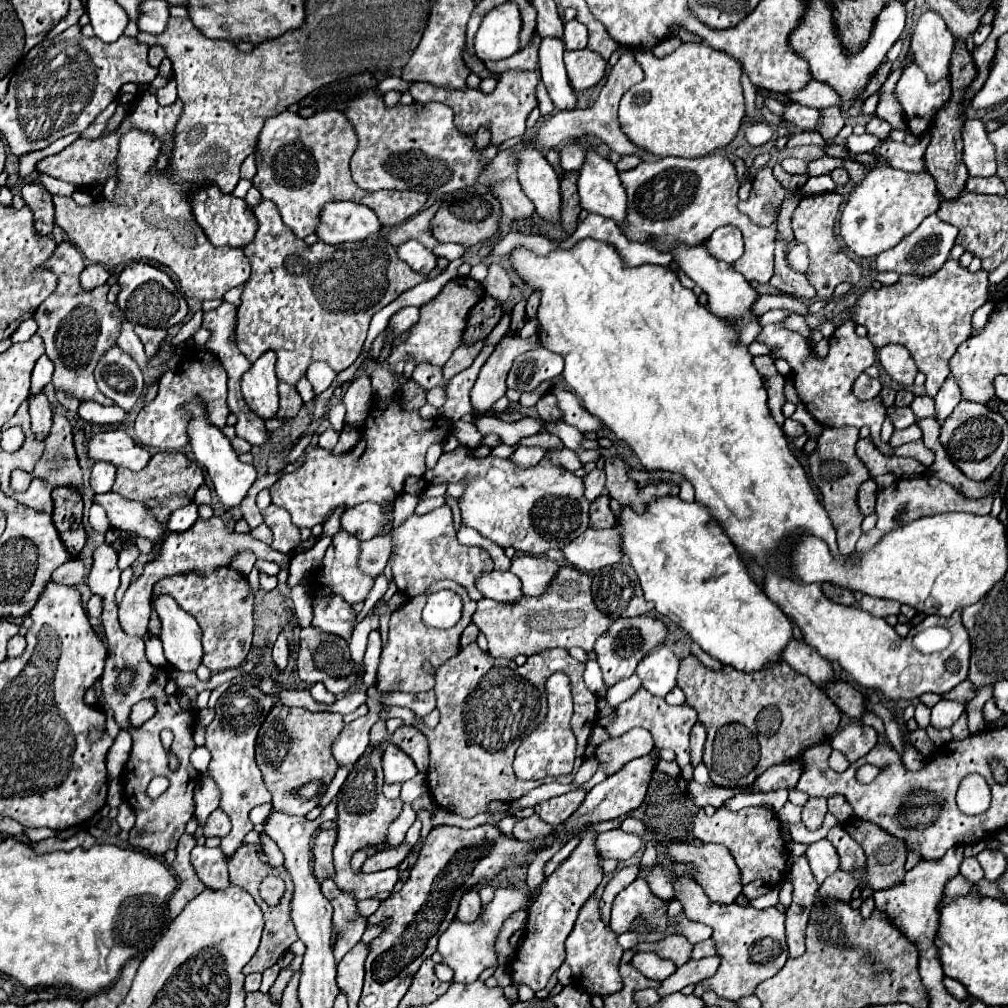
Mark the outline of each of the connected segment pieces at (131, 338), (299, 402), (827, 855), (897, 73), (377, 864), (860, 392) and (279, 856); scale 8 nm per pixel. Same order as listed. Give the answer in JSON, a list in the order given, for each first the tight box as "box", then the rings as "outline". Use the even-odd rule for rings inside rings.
[{"box":[117,319,149,369],"outline":[[[123,319],[123,323],[121,323],[121,333],[119,333],[119,337],[117,337],[117,345],[119,345],[125,353],[129,353],[129,355],[141,365],[141,369],[145,369],[149,357],[145,357],[145,351],[143,351],[143,347],[141,347],[139,337],[137,337],[135,331],[133,331],[133,325],[131,325],[129,321],[125,321],[125,319]]]},{"box":[275,382,303,421],"outline":[[[279,382],[278,392],[280,408],[279,413],[275,417],[283,419],[283,421],[291,421],[299,413],[299,409],[303,407],[303,399],[299,397],[299,393],[291,385],[284,382]]]},{"box":[805,839,839,883],"outline":[[[827,839],[811,843],[807,847],[805,857],[807,857],[809,865],[811,865],[811,871],[813,871],[815,879],[817,879],[817,883],[823,883],[839,867],[837,851],[833,849],[833,845]]]},{"box":[875,57,911,131],"outline":[[[905,57],[905,59],[901,61],[901,65],[899,65],[895,71],[891,71],[891,75],[889,75],[887,81],[885,81],[885,85],[881,87],[881,101],[879,101],[877,111],[875,111],[875,113],[877,113],[881,119],[885,119],[893,129],[901,129],[901,131],[907,129],[907,121],[905,121],[905,115],[903,115],[903,109],[901,109],[899,101],[897,101],[895,95],[893,95],[893,89],[895,89],[895,83],[899,81],[903,69],[905,69],[909,63],[911,63],[911,57]]]},{"box":[361,845,409,873],"outline":[[[399,845],[395,849],[381,849],[375,855],[367,857],[367,861],[361,867],[361,873],[375,873],[375,871],[383,871],[389,867],[399,867],[399,863],[403,863],[407,855],[409,855],[407,845]]]},{"box":[853,373,881,401],"outline":[[[861,373],[861,375],[857,377],[857,381],[853,384],[853,395],[855,395],[857,399],[861,399],[861,401],[875,399],[875,397],[879,395],[879,391],[881,391],[879,379],[871,379],[871,377],[865,375],[865,373]]]},{"box":[260,833,284,867],"outline":[[[260,833],[260,839],[264,847],[264,853],[267,857],[268,864],[273,867],[282,866],[284,863],[284,856],[277,844],[265,833]]]}]

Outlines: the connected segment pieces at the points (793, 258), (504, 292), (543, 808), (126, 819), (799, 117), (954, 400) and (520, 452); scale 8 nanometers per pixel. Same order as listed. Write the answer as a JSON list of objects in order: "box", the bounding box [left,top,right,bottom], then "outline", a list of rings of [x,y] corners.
[{"box":[787,243,809,273],"outline":[[[795,243],[795,245],[789,247],[787,259],[789,259],[789,265],[791,265],[795,271],[799,271],[799,273],[805,273],[805,269],[809,267],[807,249],[805,249],[805,245],[801,245],[801,243]]]},{"box":[483,265,512,301],"outline":[[[491,265],[487,277],[483,279],[483,287],[491,297],[499,301],[507,301],[507,297],[511,294],[512,283],[508,273],[501,265]]]},{"box":[535,789,585,825],"outline":[[[573,789],[565,795],[559,795],[559,797],[537,803],[535,813],[551,825],[561,825],[561,821],[565,821],[565,817],[573,815],[573,811],[577,809],[577,805],[581,805],[583,799],[585,799],[585,791],[583,789]]]},{"box":[115,803,135,831],"outline":[[[122,803],[118,807],[118,815],[115,821],[122,830],[130,831],[135,824],[135,814],[127,803]]]},{"box":[783,103,819,131],"outline":[[[787,103],[783,111],[783,119],[805,131],[815,131],[817,121],[819,121],[819,109],[811,109],[799,103]]]},{"box":[935,377,961,421],"outline":[[[949,377],[935,397],[935,409],[937,409],[935,419],[945,421],[953,413],[953,409],[957,407],[959,401],[961,401],[961,391],[957,389],[957,383]]]},{"box":[511,447,546,467],"outline":[[[517,447],[517,451],[511,455],[511,461],[523,467],[536,465],[545,456],[546,451],[541,447]]]}]

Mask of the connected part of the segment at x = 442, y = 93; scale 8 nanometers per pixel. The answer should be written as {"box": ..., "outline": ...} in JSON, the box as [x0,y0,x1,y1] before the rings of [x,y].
{"box":[409,69,539,145],"outline":[[[517,69],[517,71],[501,73],[495,91],[489,95],[471,87],[447,89],[447,87],[433,87],[429,83],[413,83],[409,93],[419,103],[429,103],[429,101],[447,103],[455,111],[455,127],[461,133],[473,135],[481,125],[487,125],[491,131],[491,143],[499,145],[507,139],[521,137],[525,133],[525,119],[537,107],[537,95],[535,95],[537,83],[539,83],[539,69],[533,71]]]}

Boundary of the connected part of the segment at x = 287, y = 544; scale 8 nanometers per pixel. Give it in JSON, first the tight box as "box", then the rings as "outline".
{"box":[263,505,299,553],"outline":[[[269,505],[267,509],[263,509],[263,519],[267,523],[267,527],[273,531],[273,549],[279,553],[289,553],[299,541],[299,527],[295,527],[291,523],[289,513],[285,513],[285,509],[277,507],[277,505]]]}

